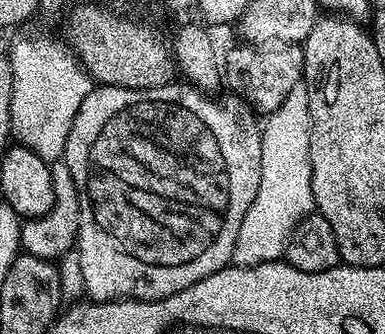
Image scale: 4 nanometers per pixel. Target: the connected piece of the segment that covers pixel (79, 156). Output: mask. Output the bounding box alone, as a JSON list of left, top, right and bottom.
[62,84,261,302]

